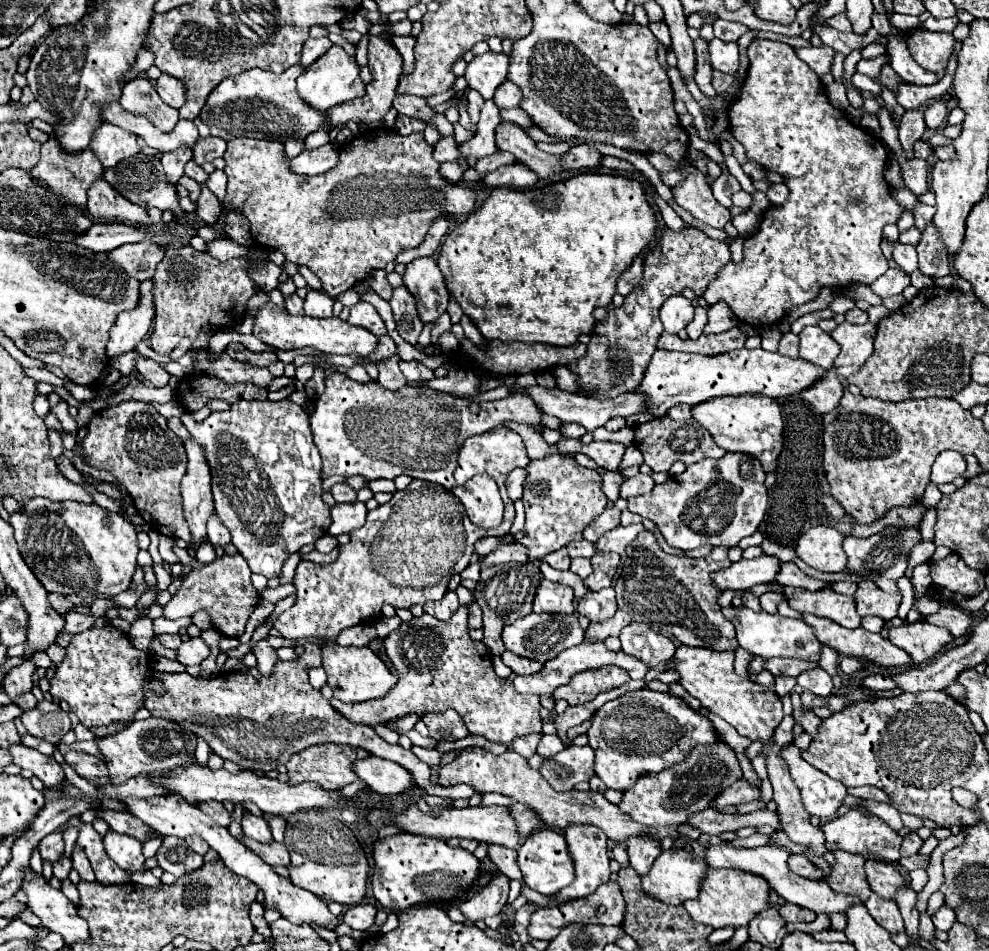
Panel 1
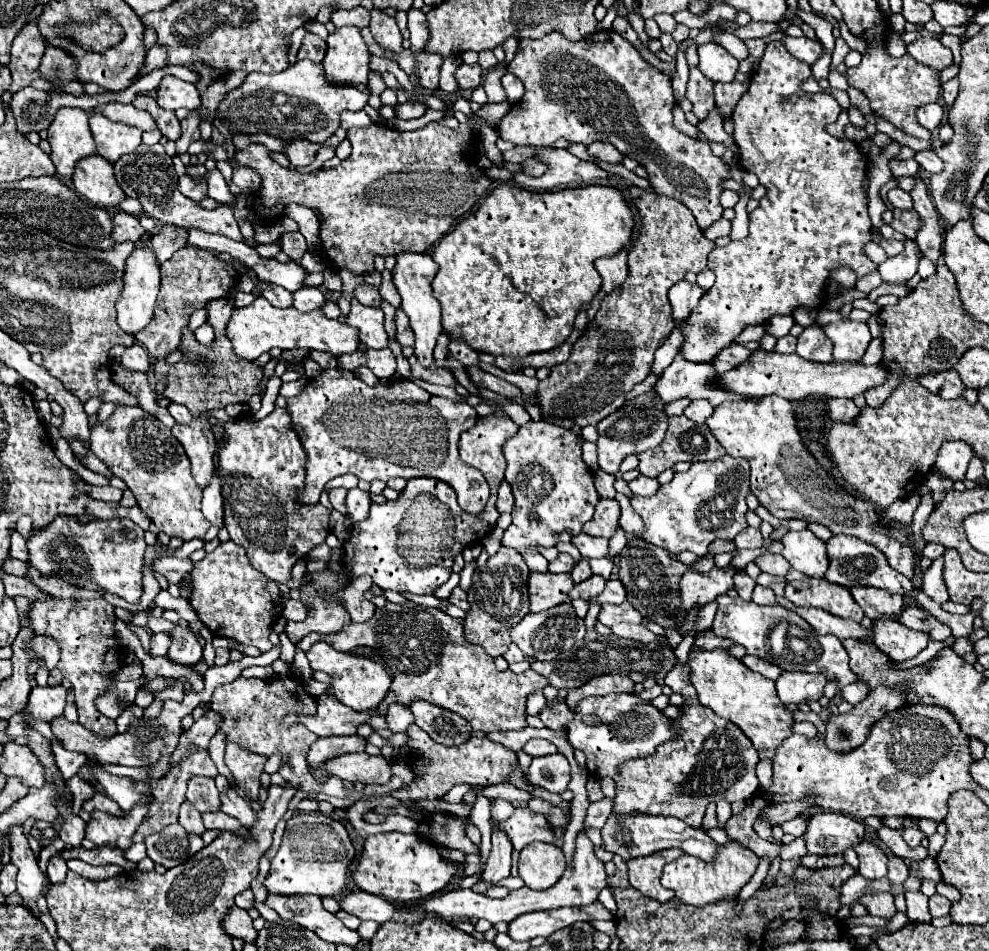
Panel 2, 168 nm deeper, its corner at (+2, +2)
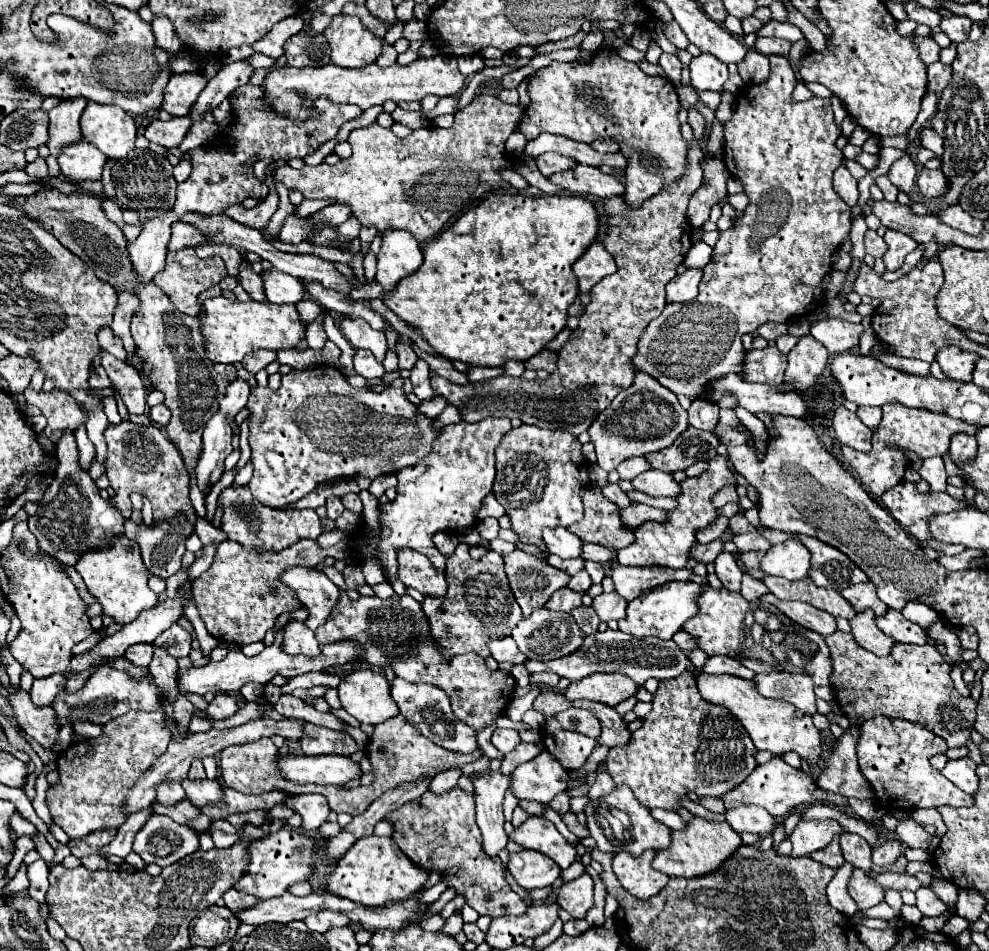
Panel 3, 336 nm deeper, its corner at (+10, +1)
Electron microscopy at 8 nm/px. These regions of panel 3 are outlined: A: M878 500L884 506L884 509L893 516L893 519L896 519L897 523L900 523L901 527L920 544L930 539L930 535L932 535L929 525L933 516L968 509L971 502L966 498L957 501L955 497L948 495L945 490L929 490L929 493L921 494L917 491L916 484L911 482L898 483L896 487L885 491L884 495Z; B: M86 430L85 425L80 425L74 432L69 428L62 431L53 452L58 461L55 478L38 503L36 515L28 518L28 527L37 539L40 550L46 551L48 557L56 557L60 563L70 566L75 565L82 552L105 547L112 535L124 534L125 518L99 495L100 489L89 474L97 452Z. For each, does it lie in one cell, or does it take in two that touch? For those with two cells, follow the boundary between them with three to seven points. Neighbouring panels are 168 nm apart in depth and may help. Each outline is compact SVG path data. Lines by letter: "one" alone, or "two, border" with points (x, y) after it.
A: one
B: two, border (73, 432), (72, 434), (78, 449), (78, 461), (88, 471)

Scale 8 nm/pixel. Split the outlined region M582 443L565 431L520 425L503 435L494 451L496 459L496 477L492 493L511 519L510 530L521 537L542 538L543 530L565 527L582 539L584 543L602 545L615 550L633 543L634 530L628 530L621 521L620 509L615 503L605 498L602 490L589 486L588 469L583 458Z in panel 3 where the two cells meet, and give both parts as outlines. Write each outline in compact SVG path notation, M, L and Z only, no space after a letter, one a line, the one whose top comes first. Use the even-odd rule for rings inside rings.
M520 425L503 435L494 451L496 477L492 493L511 519L510 530L521 537L542 538L543 530L570 527L583 519L582 494L589 487L582 443L565 431Z
M589 486L582 494L584 514L581 521L566 527L584 543L602 545L615 550L633 543L634 530L628 530L621 521L620 509L605 498L602 490Z

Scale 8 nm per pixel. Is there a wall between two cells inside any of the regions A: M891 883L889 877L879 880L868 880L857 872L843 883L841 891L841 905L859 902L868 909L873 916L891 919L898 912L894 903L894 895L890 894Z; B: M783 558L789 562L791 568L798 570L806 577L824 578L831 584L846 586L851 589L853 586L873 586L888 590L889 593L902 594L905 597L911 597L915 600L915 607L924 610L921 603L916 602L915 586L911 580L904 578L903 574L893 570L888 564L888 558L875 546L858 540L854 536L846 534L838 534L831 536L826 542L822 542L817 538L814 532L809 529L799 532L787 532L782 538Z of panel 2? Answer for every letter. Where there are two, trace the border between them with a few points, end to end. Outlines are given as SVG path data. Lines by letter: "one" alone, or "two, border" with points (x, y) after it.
A: two, border (889, 892), (868, 890), (859, 901)
B: two, border (826, 543), (825, 551), (828, 558), (828, 566), (824, 571), (824, 577)

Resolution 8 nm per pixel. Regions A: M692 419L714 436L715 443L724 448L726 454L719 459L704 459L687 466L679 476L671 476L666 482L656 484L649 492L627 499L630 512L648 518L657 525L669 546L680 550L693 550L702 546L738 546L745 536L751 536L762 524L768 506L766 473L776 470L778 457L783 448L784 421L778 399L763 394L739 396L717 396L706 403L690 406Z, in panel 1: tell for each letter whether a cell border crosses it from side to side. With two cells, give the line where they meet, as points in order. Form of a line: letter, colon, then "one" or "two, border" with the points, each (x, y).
A: two, border (726, 451), (751, 453), (758, 459), (765, 473)

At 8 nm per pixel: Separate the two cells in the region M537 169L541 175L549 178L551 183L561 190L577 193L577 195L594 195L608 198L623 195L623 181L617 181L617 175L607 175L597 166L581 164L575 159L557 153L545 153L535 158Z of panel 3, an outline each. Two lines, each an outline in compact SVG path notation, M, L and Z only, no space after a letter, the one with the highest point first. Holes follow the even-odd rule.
M551 152L538 155L535 158L537 169L545 177L550 177L553 173L569 170L570 167L574 166L575 162L575 159Z
M575 162L569 170L553 173L548 178L561 190L577 193L577 195L591 194L608 198L625 193L623 181L615 179L617 175L607 175L597 166L578 162Z

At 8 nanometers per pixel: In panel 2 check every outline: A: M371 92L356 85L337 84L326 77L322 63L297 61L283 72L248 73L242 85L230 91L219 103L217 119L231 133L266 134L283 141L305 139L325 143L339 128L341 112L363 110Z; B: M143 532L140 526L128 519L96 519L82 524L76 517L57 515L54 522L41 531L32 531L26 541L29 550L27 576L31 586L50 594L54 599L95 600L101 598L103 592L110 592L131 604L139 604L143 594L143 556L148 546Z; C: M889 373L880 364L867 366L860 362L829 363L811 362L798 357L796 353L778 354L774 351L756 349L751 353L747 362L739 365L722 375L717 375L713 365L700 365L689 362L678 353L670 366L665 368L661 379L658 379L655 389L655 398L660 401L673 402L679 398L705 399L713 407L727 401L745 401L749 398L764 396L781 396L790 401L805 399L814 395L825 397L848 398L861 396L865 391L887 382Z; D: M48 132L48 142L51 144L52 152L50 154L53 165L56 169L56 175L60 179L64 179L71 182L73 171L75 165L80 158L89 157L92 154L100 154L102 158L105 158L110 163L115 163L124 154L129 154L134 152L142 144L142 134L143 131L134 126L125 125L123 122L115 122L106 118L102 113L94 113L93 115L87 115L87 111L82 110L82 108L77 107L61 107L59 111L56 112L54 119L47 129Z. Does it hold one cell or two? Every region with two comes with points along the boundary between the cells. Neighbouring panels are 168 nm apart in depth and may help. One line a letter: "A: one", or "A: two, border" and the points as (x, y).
A: one
B: two, border (29, 565), (33, 565), (43, 576), (57, 574), (73, 585), (102, 592)
C: two, border (720, 375), (717, 379), (717, 383), (720, 386), (736, 393), (744, 394), (748, 398)
D: two, border (90, 115), (88, 125), (96, 152)

